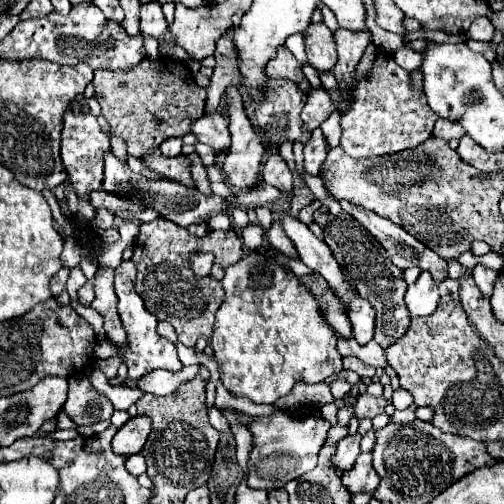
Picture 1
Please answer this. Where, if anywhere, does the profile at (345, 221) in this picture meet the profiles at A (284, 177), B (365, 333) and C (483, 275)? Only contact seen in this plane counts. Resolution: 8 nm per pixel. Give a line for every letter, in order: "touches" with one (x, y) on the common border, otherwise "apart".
A: apart
B: touches (373, 310)
C: apart

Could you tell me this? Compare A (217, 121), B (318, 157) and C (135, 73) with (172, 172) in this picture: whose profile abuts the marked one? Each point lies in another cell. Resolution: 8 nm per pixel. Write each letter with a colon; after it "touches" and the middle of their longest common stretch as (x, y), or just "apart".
A: apart
B: apart
C: touches (150, 152)

